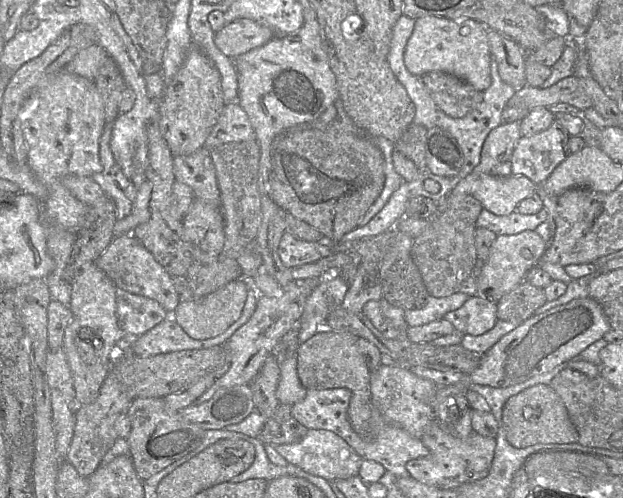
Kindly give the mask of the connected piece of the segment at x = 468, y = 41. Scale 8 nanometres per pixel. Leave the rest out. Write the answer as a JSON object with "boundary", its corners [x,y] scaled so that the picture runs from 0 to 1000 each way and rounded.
{"boundary":[[[701,32],[671,36],[652,88],[648,129],[666,153],[708,143],[742,159],[766,183],[777,183],[788,171],[788,106],[782,70],[783,58],[759,38],[722,40]]]}

